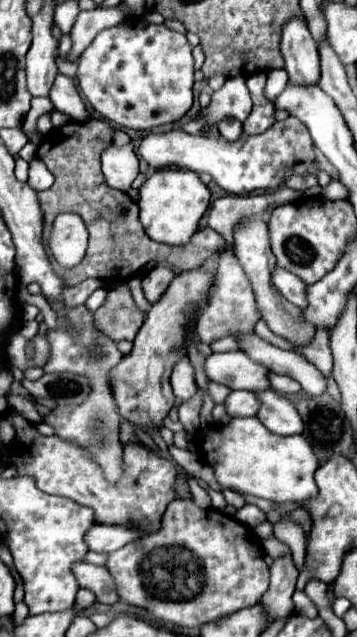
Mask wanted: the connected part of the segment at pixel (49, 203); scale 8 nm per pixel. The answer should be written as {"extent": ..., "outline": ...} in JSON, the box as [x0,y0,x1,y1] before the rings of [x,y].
{"extent":[37,119,225,285],"outline":[[[91,119],[89,123],[69,121],[63,127],[49,131],[37,147],[37,157],[55,175],[55,183],[47,191],[39,193],[39,203],[45,215],[43,241],[47,241],[51,235],[53,219],[65,211],[81,213],[81,219],[85,221],[89,231],[89,247],[83,257],[83,263],[79,263],[73,269],[55,267],[57,273],[65,279],[67,285],[77,285],[87,277],[95,277],[103,281],[123,281],[127,277],[133,277],[149,261],[165,263],[177,271],[199,269],[211,255],[221,251],[225,243],[223,237],[213,229],[205,227],[195,231],[191,241],[179,247],[149,239],[139,221],[137,203],[133,203],[127,193],[111,189],[105,183],[99,155],[111,143],[111,135],[113,135],[113,127],[103,119]]]}

